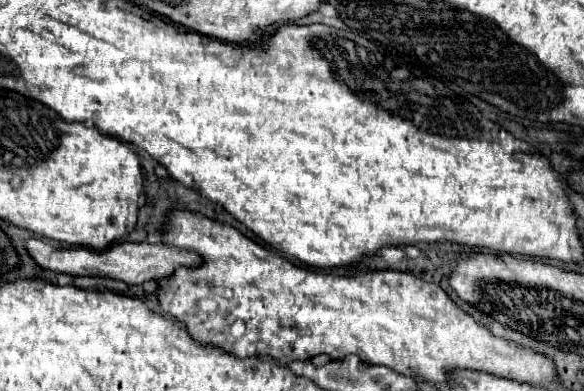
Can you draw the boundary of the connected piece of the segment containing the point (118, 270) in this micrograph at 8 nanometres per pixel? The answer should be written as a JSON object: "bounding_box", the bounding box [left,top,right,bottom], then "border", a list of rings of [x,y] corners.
{"bounding_box":[27,238,201,284],"border":[[[31,238],[27,240],[27,250],[33,256],[33,260],[45,270],[65,272],[71,276],[107,276],[107,278],[123,280],[125,284],[167,280],[175,274],[179,266],[193,268],[199,266],[201,262],[201,256],[195,250],[181,250],[165,242],[119,242],[103,252],[95,252],[87,248],[51,248],[51,244],[43,242],[41,238]]]}

